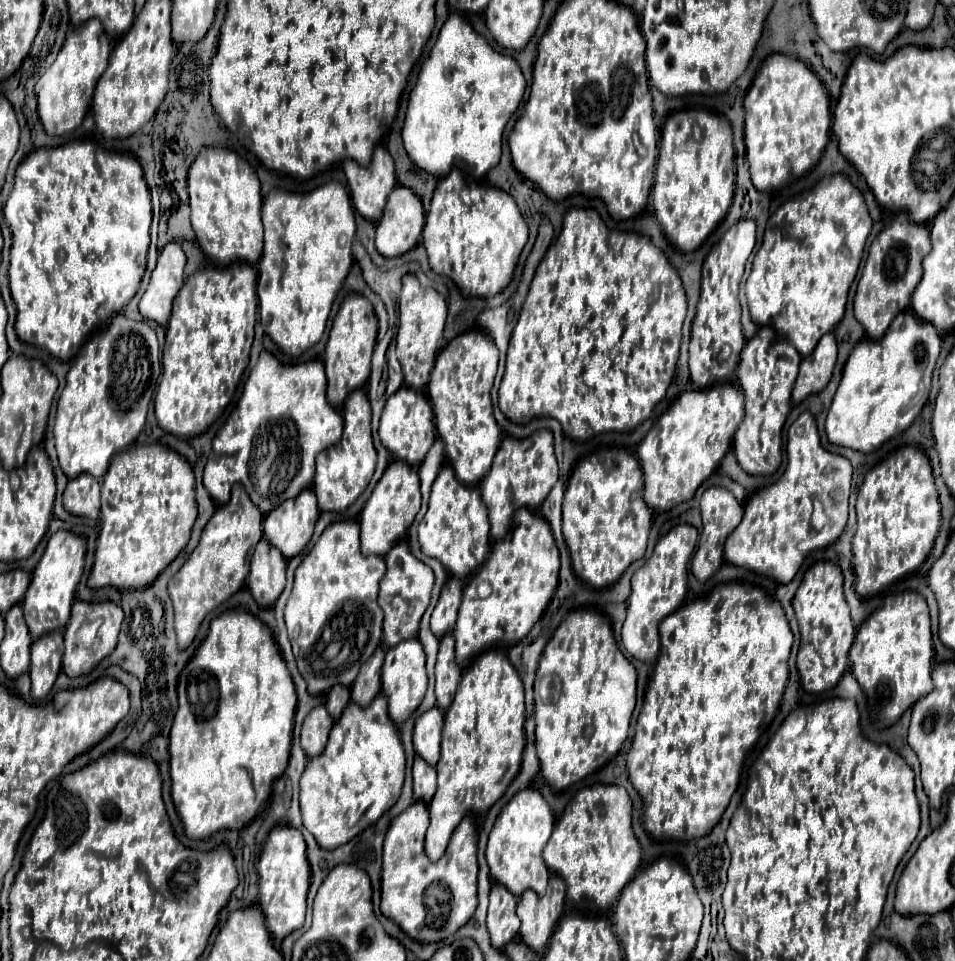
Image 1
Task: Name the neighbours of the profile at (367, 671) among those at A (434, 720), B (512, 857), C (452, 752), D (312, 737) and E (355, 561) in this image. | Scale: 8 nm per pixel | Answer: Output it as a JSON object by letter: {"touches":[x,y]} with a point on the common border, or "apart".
{"A":"apart","B":"apart","C":"apart","D":"apart","E":{"touches":[362,665]}}

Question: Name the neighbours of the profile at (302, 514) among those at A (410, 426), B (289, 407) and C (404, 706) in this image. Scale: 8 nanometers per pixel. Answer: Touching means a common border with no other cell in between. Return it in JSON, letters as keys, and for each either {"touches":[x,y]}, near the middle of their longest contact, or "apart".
{"A":"apart","B":{"touches":[287,500]},"C":"apart"}

